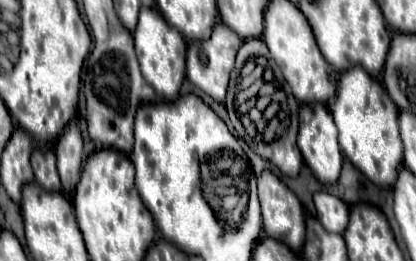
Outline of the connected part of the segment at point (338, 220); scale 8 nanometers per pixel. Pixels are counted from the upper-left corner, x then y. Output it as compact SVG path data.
M319 191L313 195L315 201L315 209L317 209L317 217L323 223L323 227L327 231L335 231L335 233L343 233L349 221L349 207L335 195Z

